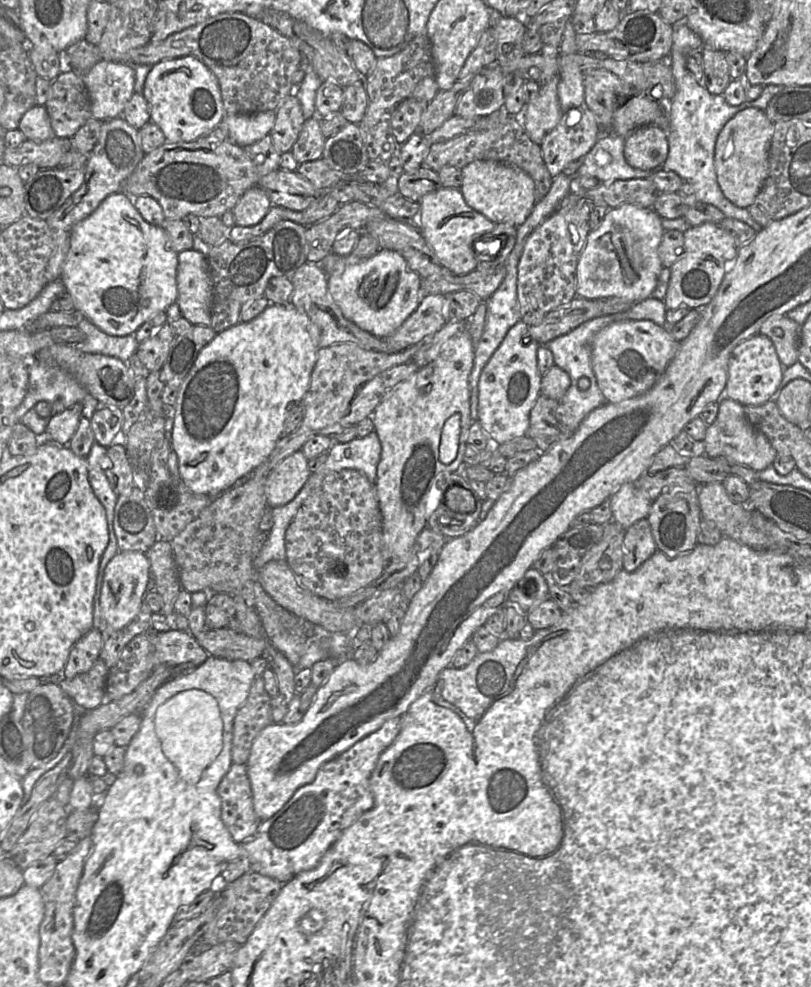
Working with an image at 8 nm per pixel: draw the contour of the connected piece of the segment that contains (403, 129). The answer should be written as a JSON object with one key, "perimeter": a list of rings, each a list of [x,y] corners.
{"perimeter":[[[407,98],[397,105],[390,126],[398,144],[405,143],[412,135],[417,133],[421,115],[428,103],[415,98]]]}

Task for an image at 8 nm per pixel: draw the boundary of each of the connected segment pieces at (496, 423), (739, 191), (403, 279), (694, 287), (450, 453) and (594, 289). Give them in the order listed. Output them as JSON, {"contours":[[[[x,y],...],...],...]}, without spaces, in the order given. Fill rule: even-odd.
{"contours":[[[[522,320],[512,326],[479,377],[477,420],[495,446],[526,435],[530,411],[540,394],[542,376],[537,366],[540,344],[528,336],[528,329]]],[[[751,107],[735,114],[718,134],[715,145],[717,180],[726,198],[738,207],[748,208],[768,177],[773,125],[765,111]]],[[[380,249],[372,257],[362,260],[345,256],[328,275],[328,290],[345,318],[378,338],[386,338],[396,331],[416,310],[422,298],[421,277],[410,269],[401,254],[389,249]]],[[[705,222],[691,226],[684,232],[684,253],[670,267],[669,285],[663,299],[666,308],[695,309],[707,305],[715,296],[727,268],[736,260],[737,255],[735,239],[719,223]]],[[[465,328],[444,344],[435,360],[396,385],[372,414],[374,431],[382,447],[375,488],[382,515],[383,545],[387,552],[387,561],[403,557],[410,552],[418,535],[427,527],[429,517],[444,501],[444,494],[450,487],[442,492],[437,487],[438,477],[461,470],[472,424],[469,375],[474,357],[475,346]],[[423,386],[429,387],[429,393],[420,393]]],[[[622,204],[608,210],[603,222],[587,236],[576,269],[576,297],[589,300],[617,297],[632,304],[652,296],[663,268],[659,245],[665,229],[662,217],[653,208]]]]}

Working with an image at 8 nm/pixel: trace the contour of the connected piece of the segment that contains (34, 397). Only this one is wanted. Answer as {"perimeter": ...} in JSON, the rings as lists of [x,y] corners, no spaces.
{"perimeter":[[[30,360],[28,365],[27,393],[15,411],[17,422],[21,421],[21,418],[27,411],[32,409],[38,402],[42,401],[45,401],[51,405],[52,416],[65,411],[74,404],[81,403],[81,416],[89,420],[91,420],[94,411],[99,405],[99,402],[92,397],[90,393],[83,388],[67,371],[56,365],[40,365],[37,361]]]}

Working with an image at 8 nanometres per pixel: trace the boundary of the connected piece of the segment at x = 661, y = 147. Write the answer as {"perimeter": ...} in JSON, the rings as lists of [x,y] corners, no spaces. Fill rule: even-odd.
{"perimeter":[[[658,126],[637,128],[624,141],[624,158],[633,168],[652,170],[662,167],[668,156],[667,134]]]}

